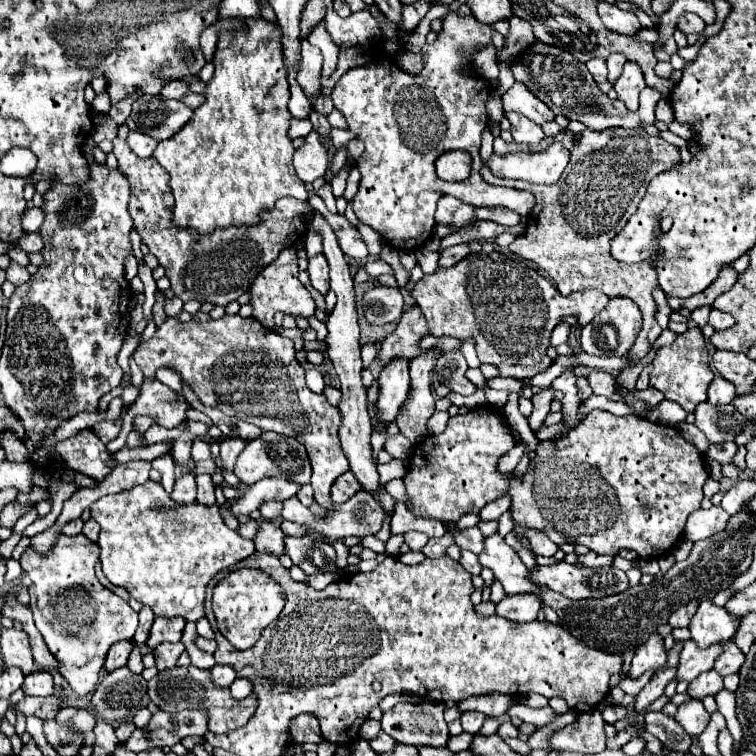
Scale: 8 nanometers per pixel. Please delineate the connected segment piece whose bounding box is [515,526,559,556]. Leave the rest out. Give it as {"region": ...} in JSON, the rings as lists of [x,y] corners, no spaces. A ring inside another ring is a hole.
{"region":[[[519,526],[515,528],[515,532],[517,532],[517,534],[523,534],[523,536],[529,538],[531,548],[533,548],[535,554],[555,556],[555,552],[559,550],[559,546],[557,546],[555,542],[551,542],[551,540],[547,538],[547,534],[543,534],[543,532],[537,532],[537,530],[531,530],[531,528],[519,528]]]}

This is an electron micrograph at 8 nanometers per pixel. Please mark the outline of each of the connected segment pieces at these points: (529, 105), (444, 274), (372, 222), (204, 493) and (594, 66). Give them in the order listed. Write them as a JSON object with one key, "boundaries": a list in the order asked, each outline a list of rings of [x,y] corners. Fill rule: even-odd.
{"boundaries":[[[[515,82],[501,98],[503,98],[505,112],[509,112],[509,110],[521,112],[539,126],[545,122],[551,122],[555,118],[555,114],[549,110],[549,106],[543,104],[539,98],[535,98],[535,94],[531,94],[531,90],[527,90],[527,86],[523,86],[523,82]]],[[[495,250],[469,254],[467,258],[463,258],[463,262],[457,262],[451,268],[437,268],[433,274],[427,274],[419,282],[415,282],[411,296],[423,310],[429,332],[433,336],[453,336],[459,340],[475,338],[479,360],[499,366],[499,376],[513,376],[517,380],[533,378],[535,374],[549,368],[553,360],[545,352],[549,348],[549,336],[561,318],[577,316],[579,324],[585,326],[609,302],[609,298],[601,290],[583,290],[561,296],[557,288],[535,270],[535,266],[529,266],[523,258],[515,254],[501,254]]],[[[449,12],[443,18],[437,40],[423,46],[423,70],[417,76],[401,70],[397,62],[369,62],[347,70],[331,92],[335,108],[347,120],[347,128],[365,144],[365,152],[357,160],[361,182],[353,198],[355,216],[377,230],[393,248],[413,250],[431,238],[435,204],[445,194],[471,206],[509,208],[521,218],[527,218],[535,206],[531,192],[489,186],[479,174],[479,144],[489,124],[485,102],[491,86],[469,72],[469,68],[473,54],[489,46],[493,34],[495,28],[475,20],[475,16]],[[447,150],[465,150],[471,154],[471,176],[467,180],[445,182],[435,174],[435,160]]],[[[199,474],[197,478],[197,502],[199,504],[215,504],[215,484],[211,482],[209,474]]],[[[591,58],[587,62],[587,68],[593,74],[593,78],[595,78],[597,84],[603,84],[607,80],[607,65],[603,58]]]]}

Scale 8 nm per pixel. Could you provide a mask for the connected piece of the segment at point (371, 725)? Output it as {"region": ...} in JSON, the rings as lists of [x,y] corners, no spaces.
{"region":[[[369,719],[361,726],[359,730],[359,735],[361,738],[365,740],[370,740],[376,737],[380,731],[381,731],[380,721]]]}

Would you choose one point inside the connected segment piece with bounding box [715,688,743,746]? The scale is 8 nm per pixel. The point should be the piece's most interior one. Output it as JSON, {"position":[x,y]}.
{"position":[725,700]}

